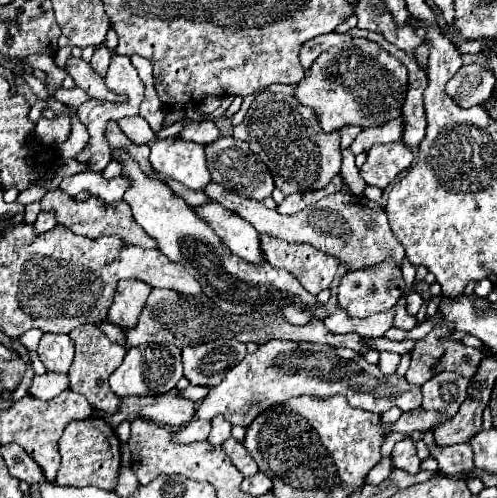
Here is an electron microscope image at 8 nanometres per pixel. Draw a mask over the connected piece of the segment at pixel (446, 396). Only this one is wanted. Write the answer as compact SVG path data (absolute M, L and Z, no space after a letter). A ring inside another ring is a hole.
M443 371L421 387L423 409L435 409L447 415L455 415L459 411L459 405L467 397L467 387L469 387L467 377L453 371Z

